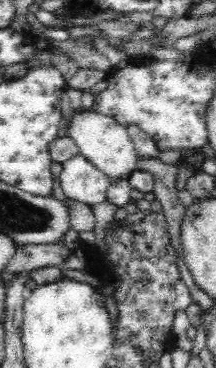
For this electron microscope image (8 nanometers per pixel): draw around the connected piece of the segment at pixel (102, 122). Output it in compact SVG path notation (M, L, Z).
M88 109L74 113L68 127L69 136L73 138L79 152L89 160L94 167L105 173L113 181L121 181L121 177L129 177L137 170L137 152L128 131L110 117L91 113Z

